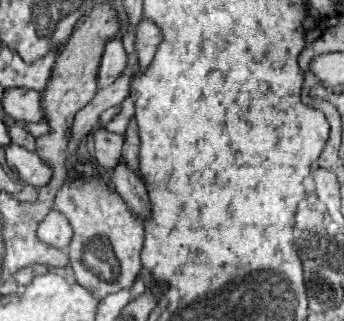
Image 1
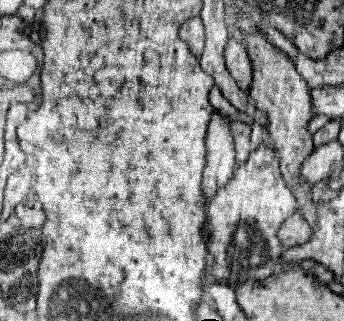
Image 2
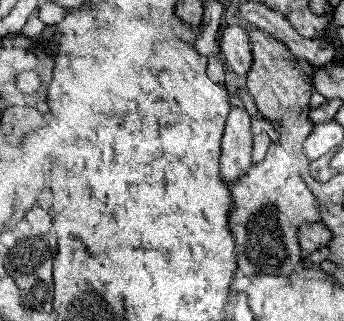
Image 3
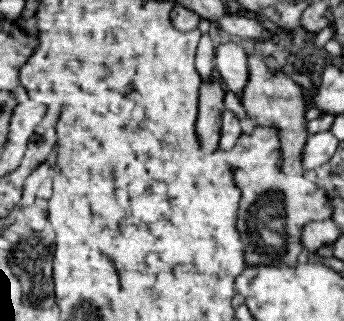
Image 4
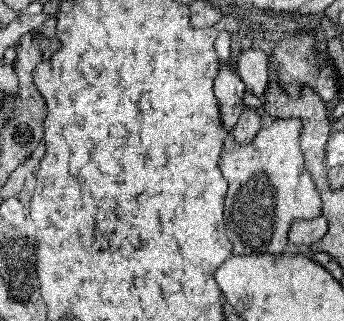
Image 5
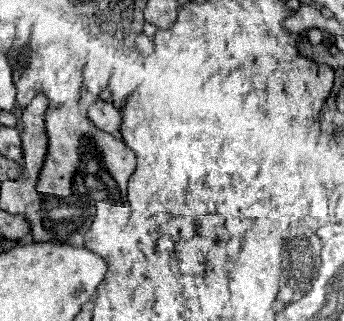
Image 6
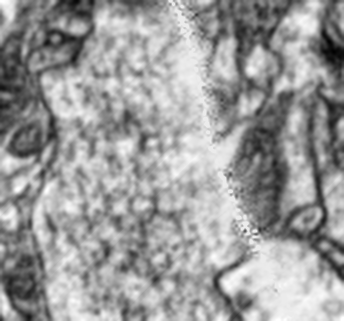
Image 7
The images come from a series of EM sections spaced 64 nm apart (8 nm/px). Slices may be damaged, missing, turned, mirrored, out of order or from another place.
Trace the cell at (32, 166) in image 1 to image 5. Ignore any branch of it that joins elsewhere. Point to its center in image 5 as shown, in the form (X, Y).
(341, 146)

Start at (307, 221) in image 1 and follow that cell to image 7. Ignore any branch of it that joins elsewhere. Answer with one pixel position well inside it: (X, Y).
(6, 219)

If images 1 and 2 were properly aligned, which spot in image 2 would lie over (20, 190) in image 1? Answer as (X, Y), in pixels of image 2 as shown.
(323, 190)

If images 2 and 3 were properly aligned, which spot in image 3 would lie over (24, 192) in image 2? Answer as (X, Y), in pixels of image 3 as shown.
(38, 195)

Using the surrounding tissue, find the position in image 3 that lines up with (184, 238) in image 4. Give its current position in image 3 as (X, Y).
(184, 240)

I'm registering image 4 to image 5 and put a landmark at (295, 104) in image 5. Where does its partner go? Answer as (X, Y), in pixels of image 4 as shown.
(279, 101)

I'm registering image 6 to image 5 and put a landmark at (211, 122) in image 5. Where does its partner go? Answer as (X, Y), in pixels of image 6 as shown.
(143, 121)

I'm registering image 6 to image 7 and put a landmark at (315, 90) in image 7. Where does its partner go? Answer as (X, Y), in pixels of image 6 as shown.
(35, 98)

